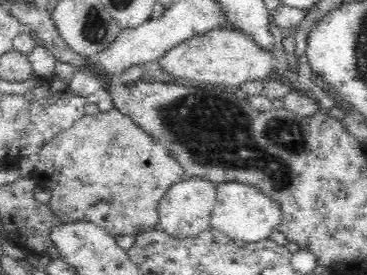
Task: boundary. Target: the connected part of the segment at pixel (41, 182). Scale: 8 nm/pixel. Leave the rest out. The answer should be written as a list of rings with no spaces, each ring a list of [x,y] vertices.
[[[115,107],[107,112],[87,114],[70,128],[55,134],[39,151],[35,165],[31,176],[37,185],[49,189],[51,197],[48,204],[61,223],[84,221],[114,236],[135,236],[155,228],[159,219],[160,199],[173,183],[185,178],[183,167],[162,142]]]

